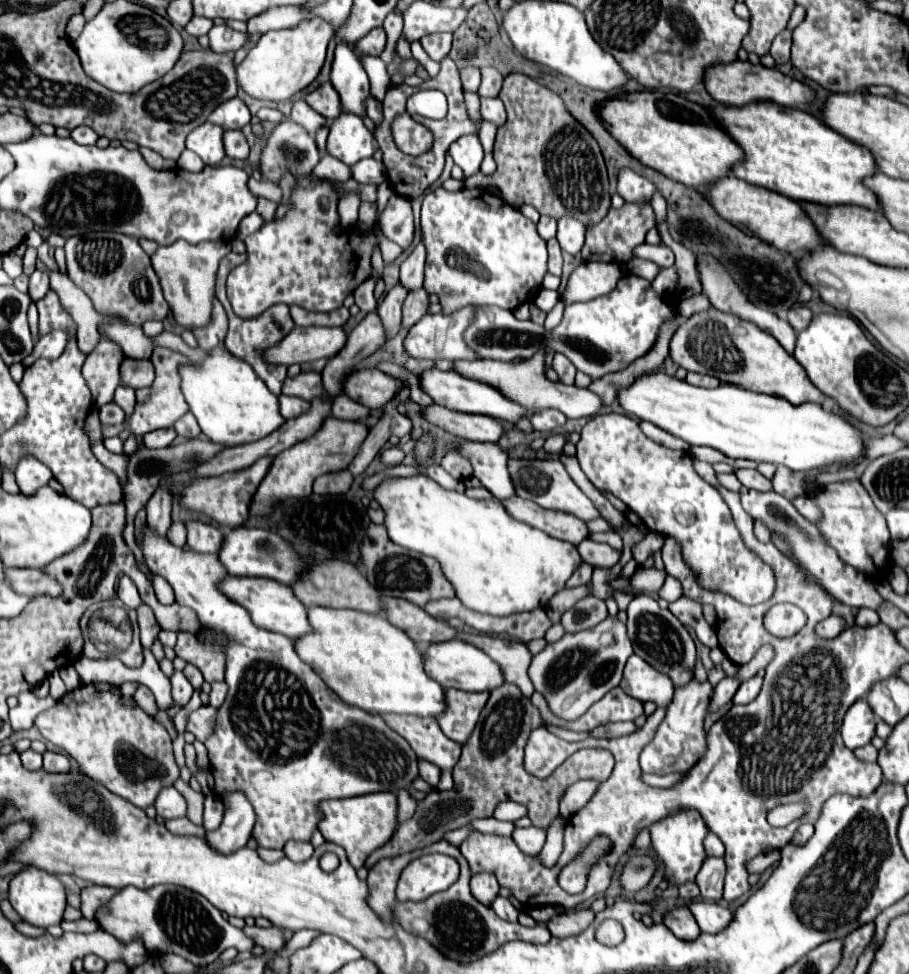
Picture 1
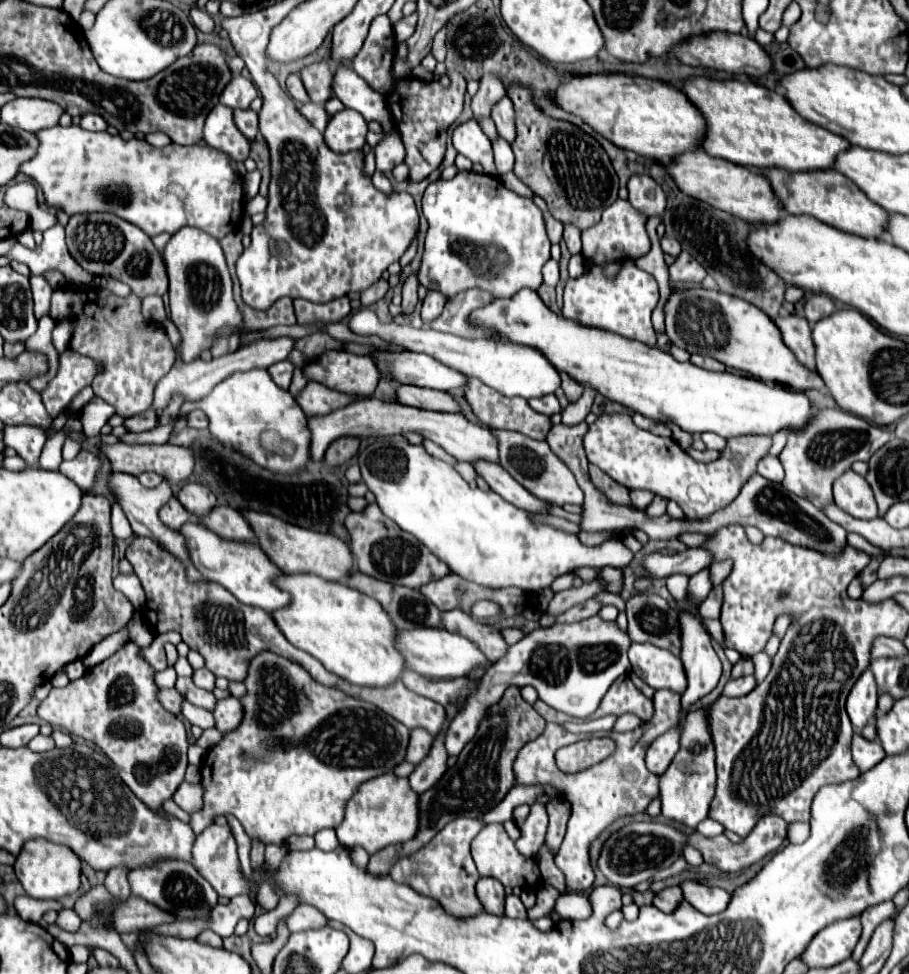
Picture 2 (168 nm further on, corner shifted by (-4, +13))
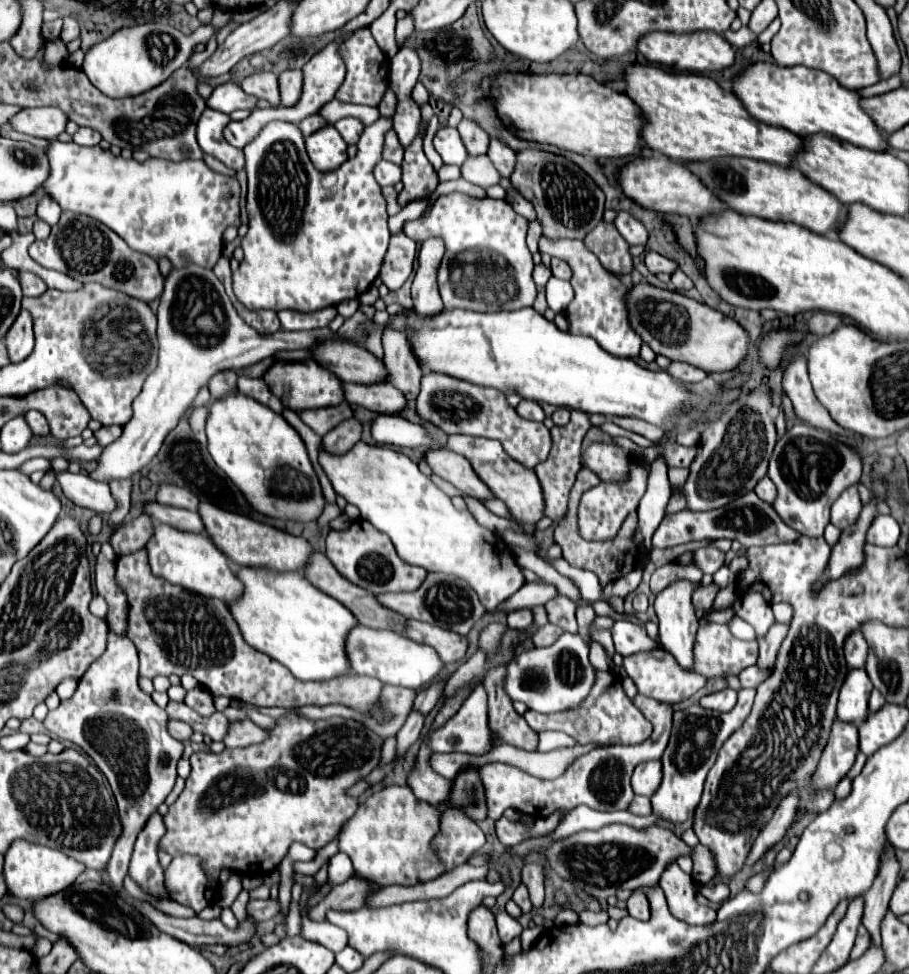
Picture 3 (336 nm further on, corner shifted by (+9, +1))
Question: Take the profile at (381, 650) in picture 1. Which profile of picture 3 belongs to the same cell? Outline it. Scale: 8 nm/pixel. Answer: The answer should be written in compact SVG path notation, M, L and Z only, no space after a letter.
M241 567L239 579L243 579L245 585L243 599L239 603L231 603L229 607L251 647L265 651L303 681L329 681L353 673L349 657L345 653L345 639L351 627L357 625L357 619L345 605L313 587L303 575L273 575L273 571L255 571L255 567Z

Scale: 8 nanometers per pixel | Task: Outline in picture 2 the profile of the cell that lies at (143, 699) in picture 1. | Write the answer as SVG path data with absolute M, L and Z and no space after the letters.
M160 689L158 691L158 699L164 705L164 709L168 709L174 715L180 715L180 693L176 689Z

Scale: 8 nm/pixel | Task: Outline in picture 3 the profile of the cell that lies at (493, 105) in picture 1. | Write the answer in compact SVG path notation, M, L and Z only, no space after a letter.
M491 137L491 143L489 143L489 151L487 151L489 159L493 161L495 169L503 175L503 177L509 177L513 167L515 167L515 151L505 145L503 141Z

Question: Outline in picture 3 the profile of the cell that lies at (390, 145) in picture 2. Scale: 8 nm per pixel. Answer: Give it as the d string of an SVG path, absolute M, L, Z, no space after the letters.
M379 161L373 169L373 175L377 179L377 183L381 187L385 185L395 185L397 181L401 181L401 167L395 163L387 163L387 161Z

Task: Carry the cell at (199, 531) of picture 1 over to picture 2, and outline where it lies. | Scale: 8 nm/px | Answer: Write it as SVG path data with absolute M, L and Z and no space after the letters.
M186 483L176 497L194 515L204 515L216 505L216 495L200 483Z

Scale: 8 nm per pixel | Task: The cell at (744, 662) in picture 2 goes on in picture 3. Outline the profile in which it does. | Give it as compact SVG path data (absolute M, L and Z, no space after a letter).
M747 667L739 673L739 681L741 681L741 687L757 687L759 683L763 683L763 679L767 679L769 671L761 671L759 667Z

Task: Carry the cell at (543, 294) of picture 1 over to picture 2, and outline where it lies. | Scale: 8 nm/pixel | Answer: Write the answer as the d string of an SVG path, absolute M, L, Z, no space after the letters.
M550 259L546 265L544 265L544 283L546 285L552 285L552 287L556 287L556 283L558 283L558 263L554 261L554 259Z

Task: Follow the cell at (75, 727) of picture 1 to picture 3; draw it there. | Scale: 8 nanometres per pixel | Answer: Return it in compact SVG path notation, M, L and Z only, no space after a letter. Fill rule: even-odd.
M109 633L105 653L91 663L79 679L73 697L61 701L61 705L55 711L49 711L43 721L51 737L59 737L81 747L103 771L113 789L119 817L123 819L123 835L115 843L105 873L107 881L115 889L123 889L137 833L171 793L177 779L175 767L183 753L183 743L167 733L165 709L157 707L153 699L141 691L137 681L139 659L135 645L127 637ZM125 725L131 725L133 733L125 733Z

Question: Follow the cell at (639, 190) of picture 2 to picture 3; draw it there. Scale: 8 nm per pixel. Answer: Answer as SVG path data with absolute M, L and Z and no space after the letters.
M619 211L617 219L615 219L615 227L619 229L619 233L625 237L625 241L629 245L645 245L647 243L645 225L639 219L635 219L631 213Z

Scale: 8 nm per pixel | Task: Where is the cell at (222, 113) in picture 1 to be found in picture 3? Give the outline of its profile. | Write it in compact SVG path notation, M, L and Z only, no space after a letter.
M233 81L223 83L213 89L211 97L207 99L207 107L221 111L221 113L233 113L235 109L253 109L257 99L253 95L247 95L241 91L241 87Z

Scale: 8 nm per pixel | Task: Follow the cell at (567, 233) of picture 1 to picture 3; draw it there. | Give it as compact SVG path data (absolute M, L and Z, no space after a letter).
M559 257L551 259L551 271L559 279L571 279L571 267L563 259L559 259Z

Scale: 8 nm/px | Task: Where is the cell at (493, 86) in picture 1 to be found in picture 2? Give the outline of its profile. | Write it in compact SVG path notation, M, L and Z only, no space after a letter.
M484 75L480 81L480 89L478 93L472 97L472 113L474 119L490 119L490 111L492 107L506 95L504 85L498 77L494 75Z

